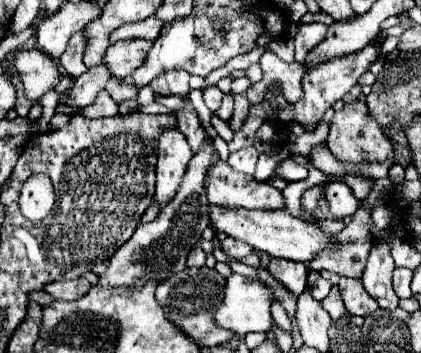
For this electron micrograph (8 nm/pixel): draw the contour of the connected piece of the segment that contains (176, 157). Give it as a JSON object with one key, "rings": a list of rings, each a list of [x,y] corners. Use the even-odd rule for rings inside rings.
{"rings":[[[166,129],[158,141],[158,163],[156,163],[156,193],[154,203],[162,209],[168,201],[174,199],[182,177],[186,175],[192,151],[182,139],[180,131]]]}

